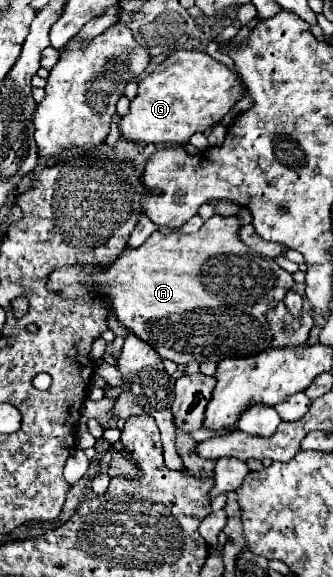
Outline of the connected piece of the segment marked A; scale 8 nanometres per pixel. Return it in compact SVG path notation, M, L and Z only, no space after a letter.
M212 215L202 227L200 231L196 233L168 233L168 235L162 235L160 231L152 233L140 247L136 249L130 249L126 247L122 251L122 255L118 255L110 267L96 267L96 265L72 265L72 267L58 267L58 271L52 271L52 275L48 277L48 289L50 291L56 291L58 295L62 295L62 299L84 299L84 301L102 301L116 317L122 325L126 325L126 329L130 329L136 337L144 339L150 347L154 347L160 357L164 359L170 359L178 365L186 365L190 363L192 359L198 361L198 363L204 363L204 361L212 361L212 363L218 363L222 359L230 359L230 357L248 357L248 355L258 355L260 351L266 351L270 341L272 341L272 331L268 329L266 325L266 313L270 309L274 309L276 305L276 285L278 285L278 301L284 299L286 291L294 287L292 283L292 275L288 271L284 271L282 267L278 267L274 263L274 259L270 257L264 257L264 255L258 255L254 251L250 251L240 239L238 239L238 229L240 229L240 223L236 217L220 217L220 215Z

